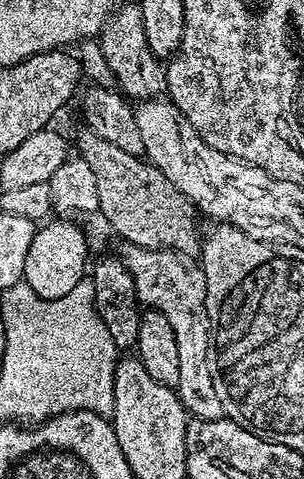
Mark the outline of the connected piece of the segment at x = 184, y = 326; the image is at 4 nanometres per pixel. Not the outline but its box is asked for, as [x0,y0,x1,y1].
[120,244,223,420]

